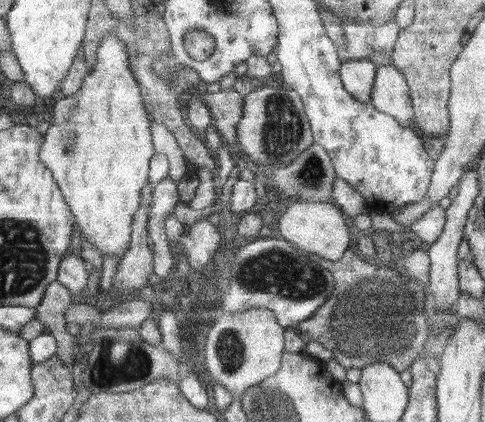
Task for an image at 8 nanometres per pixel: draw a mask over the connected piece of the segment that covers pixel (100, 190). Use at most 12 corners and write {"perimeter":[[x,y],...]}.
{"perimeter":[[110,35],[55,104],[41,159],[87,241],[122,260],[154,121]]}

